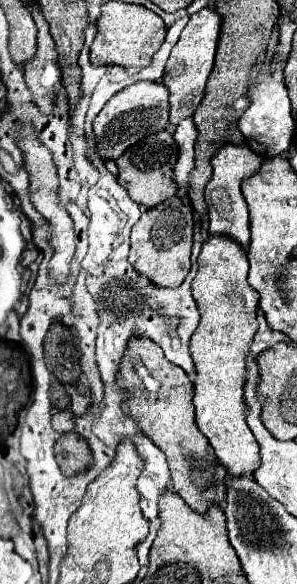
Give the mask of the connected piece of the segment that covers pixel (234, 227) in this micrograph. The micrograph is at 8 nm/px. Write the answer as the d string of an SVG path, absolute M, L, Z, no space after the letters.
M226 143L214 157L212 157L212 179L206 185L206 205L208 205L208 231L212 235L230 235L232 239L236 239L240 245L248 247L250 245L250 223L248 223L248 205L244 201L244 195L240 191L240 183L244 177L252 175L254 171L258 171L262 163L262 157L258 153L254 153L250 147L246 145L232 145Z

